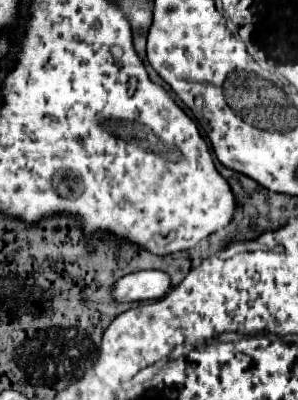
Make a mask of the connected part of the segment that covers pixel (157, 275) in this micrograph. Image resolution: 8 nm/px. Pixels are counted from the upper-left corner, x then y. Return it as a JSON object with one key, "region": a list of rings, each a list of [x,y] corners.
{"region":[[[149,269],[135,271],[119,279],[113,289],[113,297],[117,301],[145,301],[145,299],[161,299],[171,287],[171,277],[165,271]]]}

